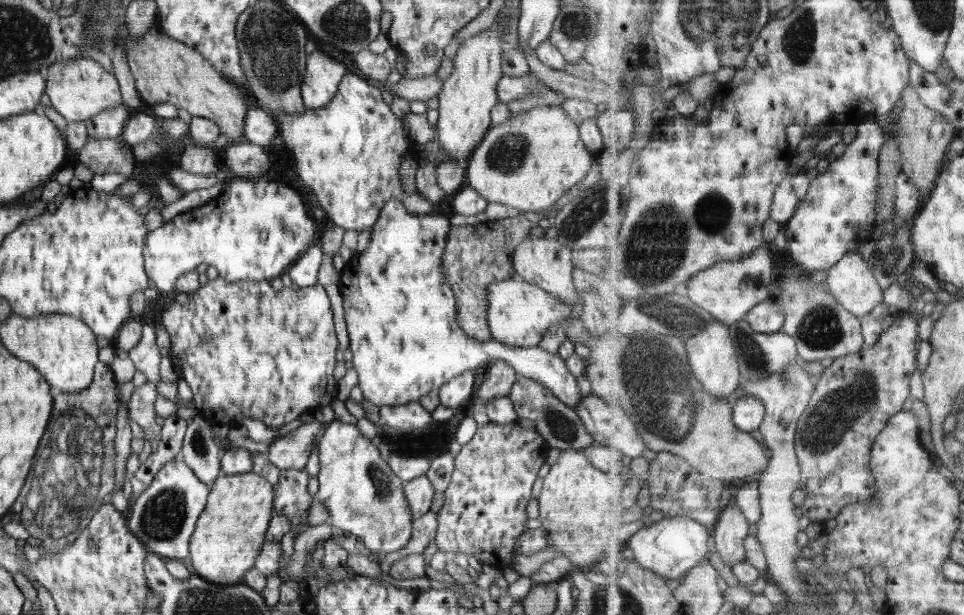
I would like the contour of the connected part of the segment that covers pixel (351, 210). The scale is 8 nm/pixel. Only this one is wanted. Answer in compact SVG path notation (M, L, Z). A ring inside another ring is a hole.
M357 71L346 73L338 92L324 108L304 110L301 114L287 114L282 110L270 113L277 122L278 135L284 146L291 152L296 164L296 172L307 187L316 194L322 209L326 211L326 222L332 222L348 231L370 230L379 221L380 211L392 199L398 199L413 215L428 215L434 204L426 200L420 192L408 194L402 190L398 169L404 154L414 152L414 144L403 132L403 122L385 104L380 94L380 85L372 83Z

